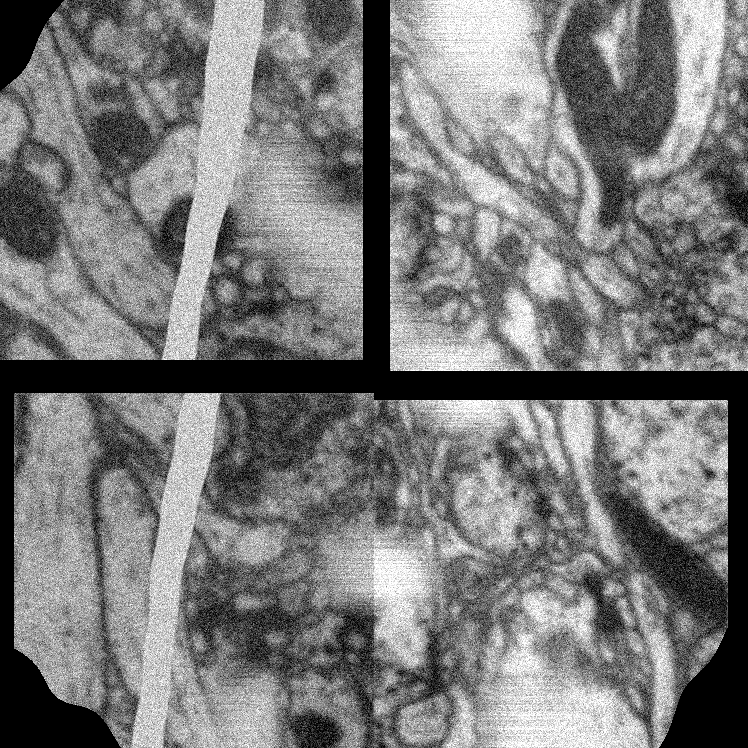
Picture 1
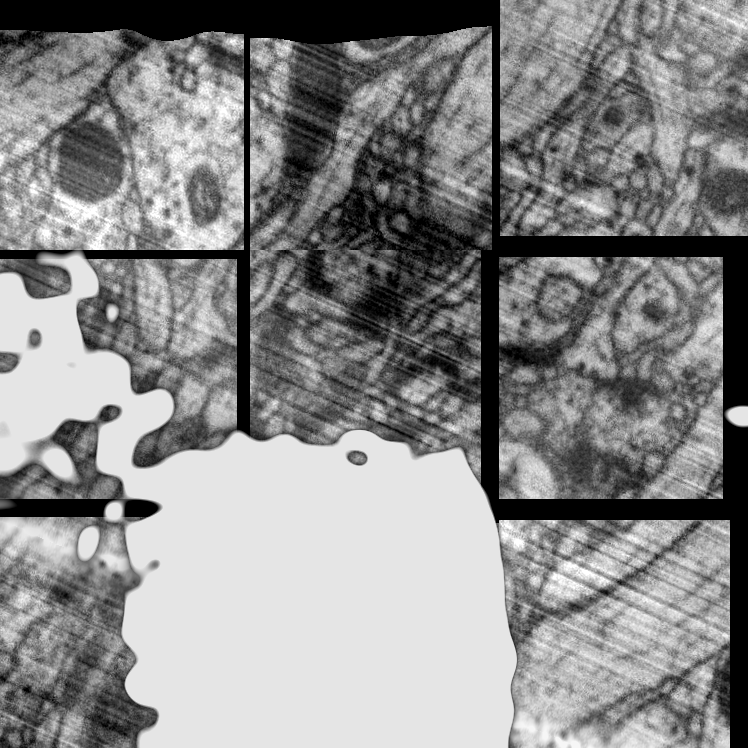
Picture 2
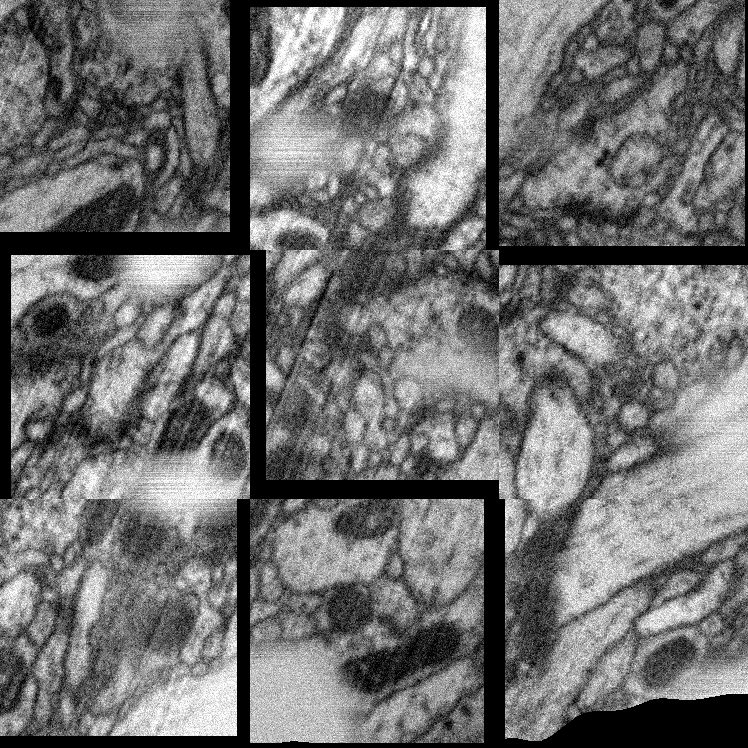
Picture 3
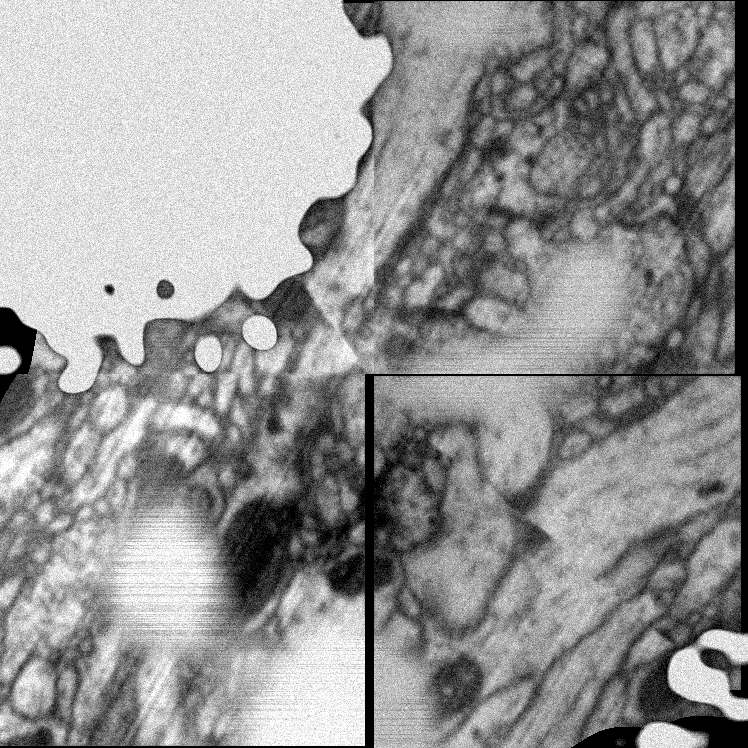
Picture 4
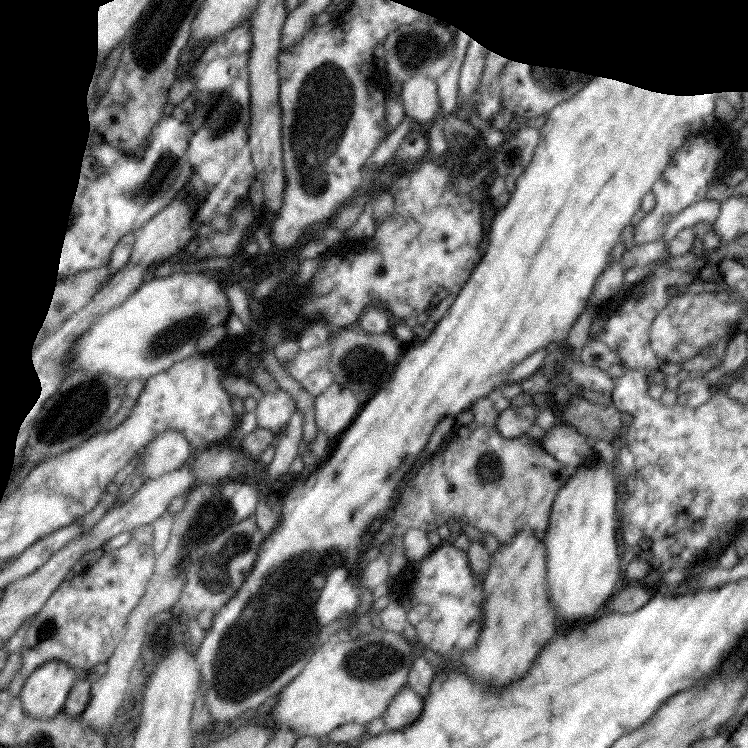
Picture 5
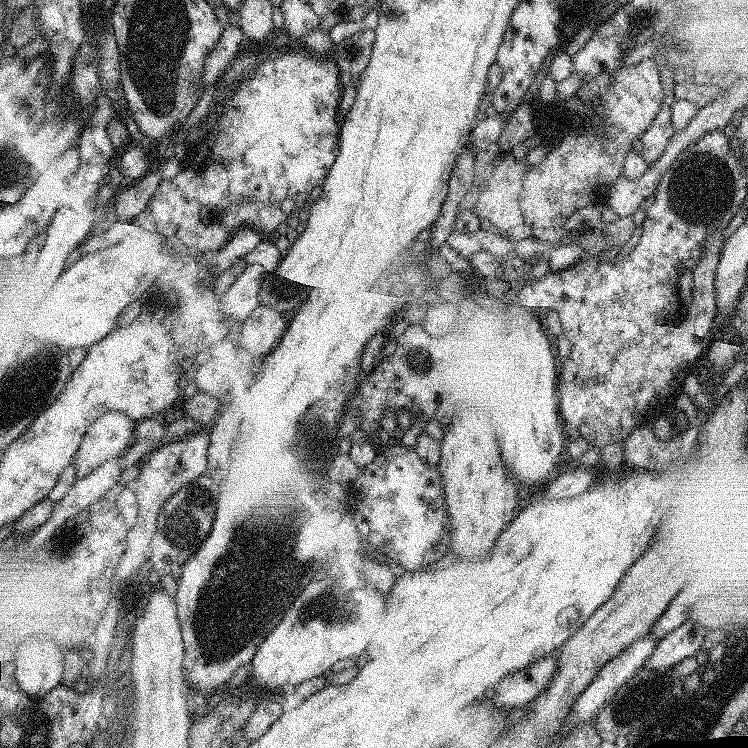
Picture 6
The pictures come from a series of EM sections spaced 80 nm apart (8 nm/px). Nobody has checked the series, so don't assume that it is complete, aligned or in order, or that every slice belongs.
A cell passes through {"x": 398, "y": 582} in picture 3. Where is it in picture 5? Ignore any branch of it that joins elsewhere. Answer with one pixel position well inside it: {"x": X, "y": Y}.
{"x": 403, "y": 710}

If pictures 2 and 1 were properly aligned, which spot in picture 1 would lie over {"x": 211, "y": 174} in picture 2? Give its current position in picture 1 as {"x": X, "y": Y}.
{"x": 672, "y": 444}

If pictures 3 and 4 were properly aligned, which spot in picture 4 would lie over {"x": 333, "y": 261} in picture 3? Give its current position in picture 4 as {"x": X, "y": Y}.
{"x": 292, "y": 338}

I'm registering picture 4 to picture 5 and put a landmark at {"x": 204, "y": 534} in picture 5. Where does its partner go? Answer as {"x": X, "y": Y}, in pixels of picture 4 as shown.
{"x": 161, "y": 490}

